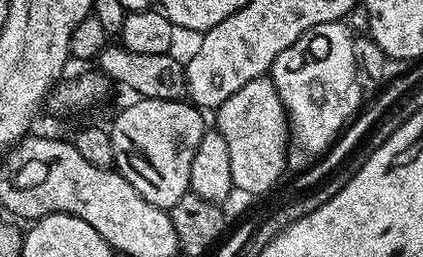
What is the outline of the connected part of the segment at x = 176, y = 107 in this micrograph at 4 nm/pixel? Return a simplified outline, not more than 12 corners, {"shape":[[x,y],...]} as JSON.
{"shape":[[137,98],[110,126],[115,170],[150,205],[190,191],[205,112]]}

